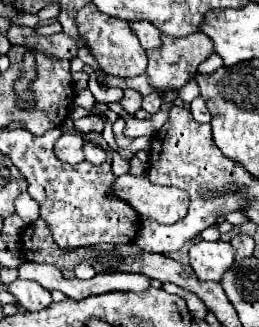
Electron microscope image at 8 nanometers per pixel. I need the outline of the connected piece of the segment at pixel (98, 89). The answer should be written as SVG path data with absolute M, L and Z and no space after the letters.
M85 64L83 71L89 76L88 87L92 91L92 95L96 97L98 103L110 103L110 101L120 101L120 95L122 95L122 89L114 89L114 87L108 87L108 89L102 89L102 85L96 81L96 75L94 70L88 64Z

